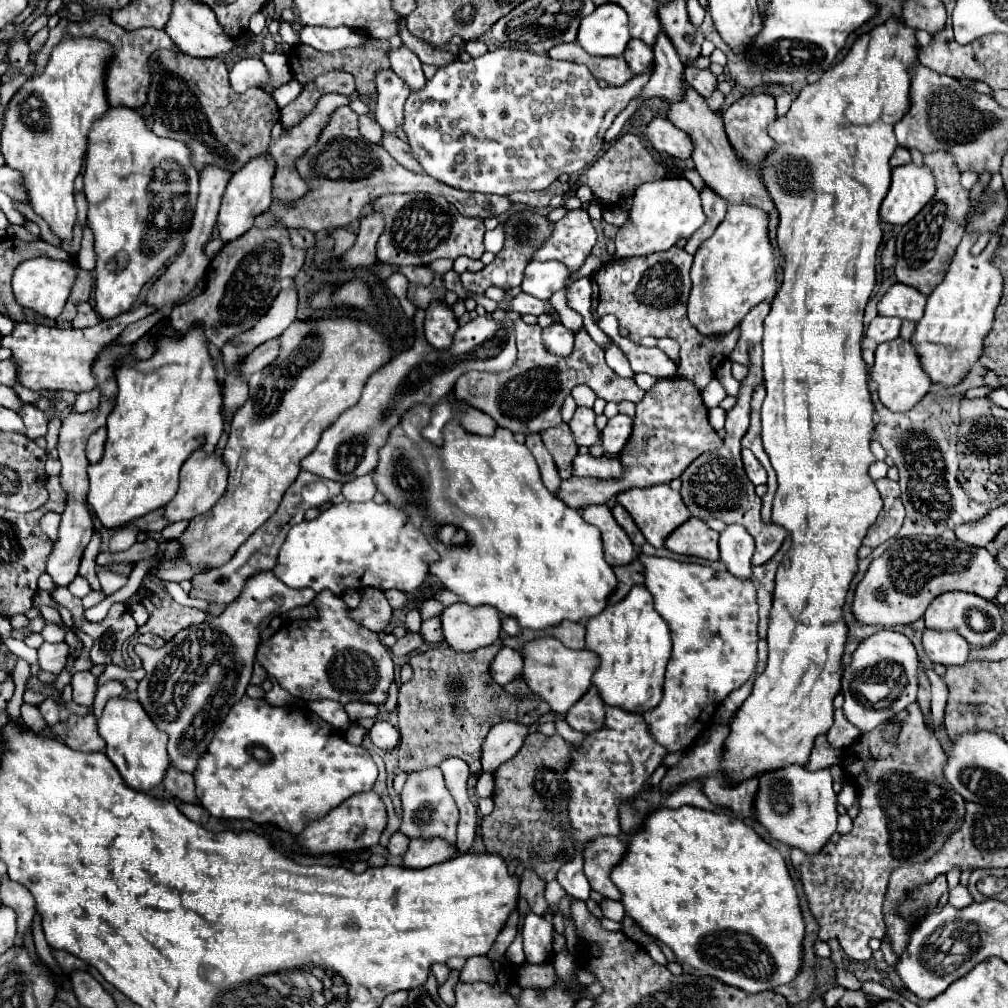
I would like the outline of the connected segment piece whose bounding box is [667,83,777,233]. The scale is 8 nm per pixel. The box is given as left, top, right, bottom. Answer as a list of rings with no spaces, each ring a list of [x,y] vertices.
[[[687,83],[683,85],[683,97],[681,101],[673,101],[667,107],[667,119],[681,129],[683,133],[689,135],[689,139],[693,141],[693,161],[695,161],[695,169],[699,171],[699,175],[703,177],[705,183],[709,183],[711,189],[715,189],[715,193],[719,193],[721,197],[725,197],[729,203],[751,203],[757,205],[761,209],[765,209],[771,215],[771,225],[769,231],[775,233],[777,229],[777,211],[775,205],[771,201],[771,197],[765,191],[765,185],[761,185],[761,179],[757,177],[757,173],[753,173],[753,169],[749,169],[749,165],[741,165],[739,157],[733,153],[733,147],[729,145],[729,139],[725,137],[725,129],[723,129],[723,121],[721,115],[713,113],[705,99],[701,99],[693,87],[689,87]]]

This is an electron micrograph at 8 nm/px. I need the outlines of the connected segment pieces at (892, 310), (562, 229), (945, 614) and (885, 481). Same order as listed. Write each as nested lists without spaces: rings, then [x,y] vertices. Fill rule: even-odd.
[[[903,283],[891,285],[891,289],[879,299],[879,315],[887,317],[899,317],[899,319],[909,319],[909,321],[919,321],[925,311],[925,301],[927,297]]]
[[[579,207],[569,211],[561,221],[555,223],[555,231],[549,241],[535,253],[535,261],[549,261],[557,259],[569,265],[569,271],[575,273],[585,257],[591,253],[595,245],[597,233],[591,225],[587,209]]]
[[[951,591],[951,593],[943,593],[939,597],[935,597],[927,611],[925,611],[925,627],[927,629],[933,629],[933,631],[957,631],[959,635],[963,635],[971,645],[977,645],[977,647],[987,647],[991,645],[999,635],[1001,635],[1001,625],[1003,625],[1003,619],[1001,619],[1001,611],[999,607],[993,603],[993,601],[987,601],[979,595],[971,595],[971,593],[963,593],[963,591]],[[973,611],[981,611],[987,619],[987,629],[985,631],[975,631],[971,625],[969,625],[969,617]]]
[[[883,477],[883,479],[875,481],[875,485],[883,499],[883,511],[879,513],[877,521],[873,523],[873,527],[867,531],[867,535],[863,539],[863,545],[867,545],[867,547],[877,547],[877,545],[885,543],[889,537],[895,537],[905,519],[899,483],[889,477]]]

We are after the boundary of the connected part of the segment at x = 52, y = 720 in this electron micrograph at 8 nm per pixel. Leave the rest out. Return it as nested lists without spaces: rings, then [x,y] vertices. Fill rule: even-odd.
[[[45,699],[41,705],[39,705],[39,711],[45,719],[47,725],[57,725],[59,723],[59,707],[55,705],[53,699]]]

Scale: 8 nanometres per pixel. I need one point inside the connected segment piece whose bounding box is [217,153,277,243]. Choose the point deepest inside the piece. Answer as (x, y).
(249, 192)

